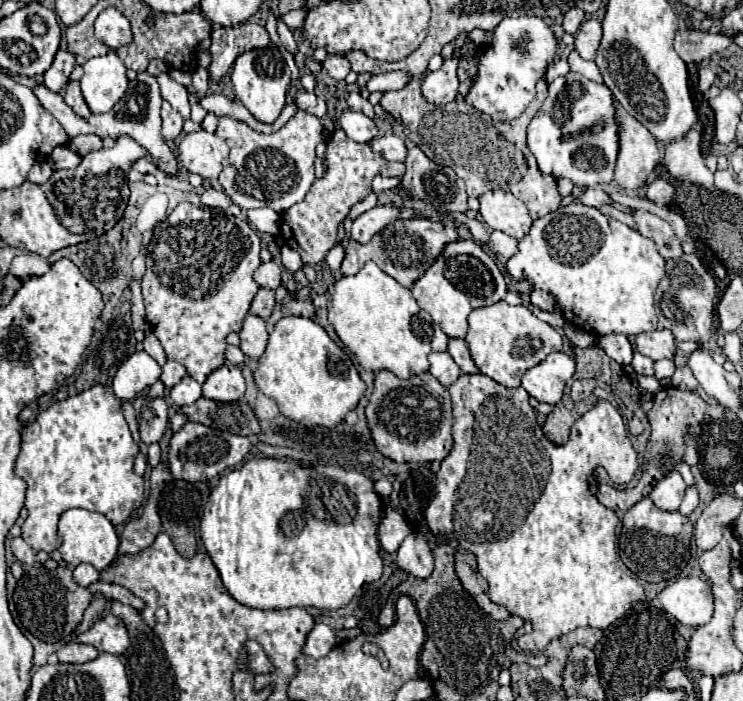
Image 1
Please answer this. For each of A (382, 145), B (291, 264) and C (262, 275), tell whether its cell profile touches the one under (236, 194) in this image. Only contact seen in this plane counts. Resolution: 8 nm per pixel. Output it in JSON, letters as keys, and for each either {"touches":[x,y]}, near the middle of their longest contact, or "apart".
{"A":"apart","B":"apart","C":"apart"}

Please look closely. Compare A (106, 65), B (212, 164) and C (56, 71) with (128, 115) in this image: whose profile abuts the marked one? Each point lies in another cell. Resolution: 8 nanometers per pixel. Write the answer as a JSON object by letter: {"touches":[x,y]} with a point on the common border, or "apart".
{"A":{"touches":[114,105]},"B":{"touches":[177,161]},"C":{"touches":[50,89]}}

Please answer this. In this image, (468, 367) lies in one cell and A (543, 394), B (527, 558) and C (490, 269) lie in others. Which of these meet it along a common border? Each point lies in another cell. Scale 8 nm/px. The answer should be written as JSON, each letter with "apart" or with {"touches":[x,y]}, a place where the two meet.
{"A":"apart","B":{"touches":[469,373]},"C":{"touches":[456,337]}}

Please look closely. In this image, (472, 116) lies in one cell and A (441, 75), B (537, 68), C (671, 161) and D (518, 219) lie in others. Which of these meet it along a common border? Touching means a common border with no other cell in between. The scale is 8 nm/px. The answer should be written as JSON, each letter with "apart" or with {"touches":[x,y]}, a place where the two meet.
{"A":{"touches":[432,101]},"B":{"touches":[490,115]},"C":"apart","D":{"touches":[513,195]}}

